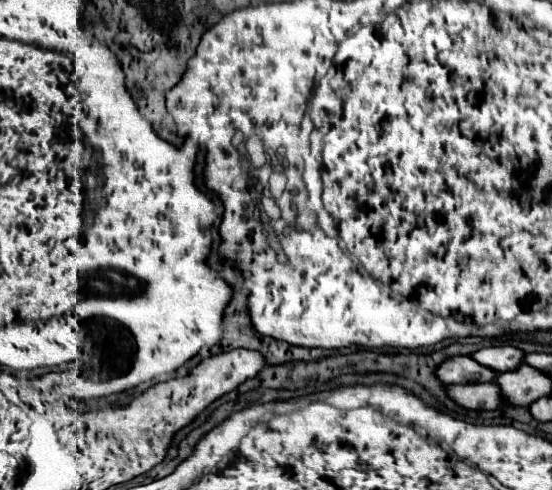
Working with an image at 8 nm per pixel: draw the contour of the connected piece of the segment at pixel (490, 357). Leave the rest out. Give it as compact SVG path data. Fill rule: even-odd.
M491 346L475 352L473 358L483 366L493 368L495 372L507 372L507 370L515 370L523 362L525 352L515 346Z

